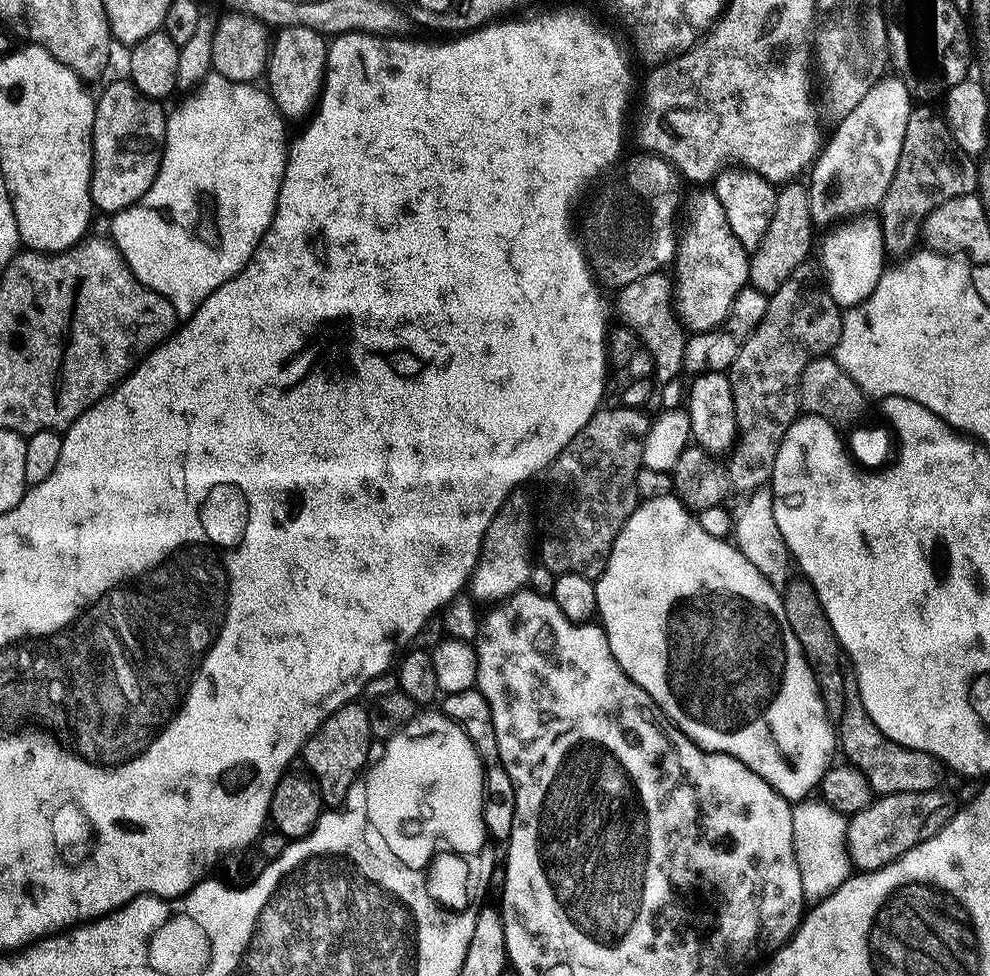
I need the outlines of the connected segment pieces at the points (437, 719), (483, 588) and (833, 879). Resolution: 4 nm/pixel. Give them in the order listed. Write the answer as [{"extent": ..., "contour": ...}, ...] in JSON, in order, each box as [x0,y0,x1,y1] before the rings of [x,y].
[{"extent":[363,710,486,870],"contour":[[[432,710],[421,711],[403,730],[386,741],[380,761],[367,769],[368,781],[364,784],[363,811],[371,831],[384,839],[387,851],[395,859],[413,870],[427,869],[441,851],[440,844],[445,844],[448,852],[459,852],[461,856],[486,847],[484,764],[462,726],[455,724],[443,711],[428,711]]]},{"extent":[470,494,534,602],"contour":[[[513,494],[508,497],[502,507],[500,513],[494,518],[494,522],[490,522],[490,526],[484,535],[484,545],[480,548],[480,560],[476,563],[476,568],[472,572],[470,581],[470,595],[473,601],[492,600],[488,602],[499,602],[507,600],[508,597],[521,591],[527,585],[530,574],[534,567],[534,552],[528,547],[533,547],[534,536],[532,540],[532,520],[528,515],[532,512],[532,504],[526,497],[521,494]]]},{"extent":[793,798,853,901],"contour":[[[820,798],[801,800],[793,807],[794,854],[798,862],[798,874],[802,874],[805,901],[825,900],[853,875],[852,862],[848,859],[848,822],[849,817],[845,813],[831,808]]]}]

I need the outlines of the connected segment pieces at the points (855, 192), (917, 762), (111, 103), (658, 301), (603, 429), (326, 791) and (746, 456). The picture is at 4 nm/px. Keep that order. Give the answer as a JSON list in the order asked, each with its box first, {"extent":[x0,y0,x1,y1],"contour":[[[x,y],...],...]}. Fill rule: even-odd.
[{"extent":[806,78,914,225],"contour":[[[899,78],[891,79],[877,79],[858,106],[839,117],[836,133],[829,140],[827,137],[821,147],[806,180],[810,210],[817,225],[831,225],[843,218],[871,213],[879,209],[886,190],[890,190],[890,178],[894,178],[906,122],[914,111],[908,85]]]},{"extent":[838,666,942,796],"contour":[[[850,666],[844,668],[844,681],[846,682],[846,702],[838,718],[838,748],[842,756],[844,752],[843,759],[868,779],[873,793],[881,796],[899,792],[930,792],[939,789],[940,772],[942,773],[940,761],[922,750],[910,750],[886,738],[882,730],[874,726],[870,714],[866,714],[866,706],[862,706],[856,671]]]},{"extent":[90,78,168,214],"contour":[[[121,78],[108,84],[95,97],[96,113],[92,131],[92,181],[90,198],[92,207],[97,213],[115,214],[123,208],[130,207],[154,182],[160,169],[160,158],[164,155],[164,132],[168,128],[166,112],[160,109],[157,101],[142,95],[127,79]]]},{"extent":[614,270,690,382],"contour":[[[664,270],[646,274],[646,278],[623,285],[619,292],[620,298],[614,304],[615,315],[617,312],[628,328],[644,338],[643,347],[652,353],[652,361],[656,364],[655,379],[660,382],[677,379],[684,372],[684,355],[690,336],[676,311],[673,277]]]},{"extent":[538,406,650,580],"contour":[[[602,406],[590,418],[590,422],[578,430],[570,446],[562,450],[552,467],[547,469],[548,521],[544,524],[544,537],[538,540],[538,560],[557,576],[582,574],[596,580],[606,570],[606,562],[622,526],[626,526],[630,514],[634,514],[636,505],[642,499],[638,477],[645,463],[645,436],[648,435],[650,425],[649,417],[644,417],[644,414],[639,408]]]},{"extent":[302,702,374,806],"contour":[[[360,702],[344,704],[309,738],[302,749],[302,761],[309,768],[311,779],[320,789],[320,798],[325,805],[340,806],[348,796],[356,775],[365,771],[369,763],[368,755],[372,752],[374,737],[370,730],[368,708]],[[368,760],[368,761],[367,761]],[[365,763],[365,764],[364,764]],[[312,771],[312,772],[311,772]]]},{"extent":[730,266,842,490],"contour":[[[801,266],[798,270],[794,270],[794,274],[790,274],[790,278],[786,278],[786,282],[782,282],[782,286],[769,295],[764,320],[748,335],[730,369],[736,422],[739,428],[739,443],[734,448],[734,452],[740,455],[740,465],[737,466],[736,472],[740,475],[741,486],[748,488],[747,490],[767,485],[771,481],[778,446],[782,446],[786,430],[790,430],[790,426],[802,412],[800,407],[802,374],[806,366],[817,356],[829,355],[835,349],[840,337],[842,309],[834,302],[834,298],[830,298],[825,281],[818,275],[817,269],[808,267]]]}]

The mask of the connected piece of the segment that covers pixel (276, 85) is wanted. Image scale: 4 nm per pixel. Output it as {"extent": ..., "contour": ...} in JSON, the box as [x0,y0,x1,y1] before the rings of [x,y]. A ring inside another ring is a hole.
{"extent":[266,26,329,121],"contour":[[[306,26],[281,28],[275,33],[268,53],[266,91],[275,102],[280,115],[289,121],[303,121],[320,103],[324,73],[328,70],[328,45],[329,41],[321,32],[315,32]]]}

